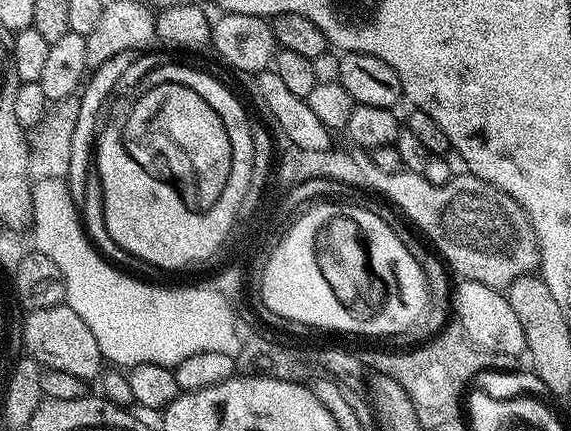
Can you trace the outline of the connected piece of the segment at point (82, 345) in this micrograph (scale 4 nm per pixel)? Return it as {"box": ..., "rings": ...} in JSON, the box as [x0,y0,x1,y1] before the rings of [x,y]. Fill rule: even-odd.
{"box":[24,303,106,382],"rings":[[[67,303],[31,310],[25,316],[28,317],[24,320],[24,344],[28,347],[27,355],[37,364],[74,374],[74,378],[82,378],[85,382],[99,377],[106,361],[98,346],[98,338],[94,338],[90,326],[86,326],[86,322],[82,322]]]}

